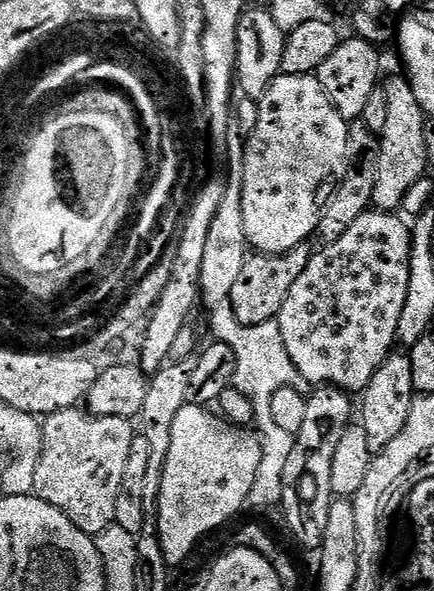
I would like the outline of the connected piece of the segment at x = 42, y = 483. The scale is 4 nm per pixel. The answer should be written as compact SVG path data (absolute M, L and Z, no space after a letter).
M83 407L49 412L43 421L44 449L34 478L34 494L50 506L62 510L88 536L99 538L111 524L116 523L118 498L125 491L129 475L128 459L132 456L132 420L94 416Z

